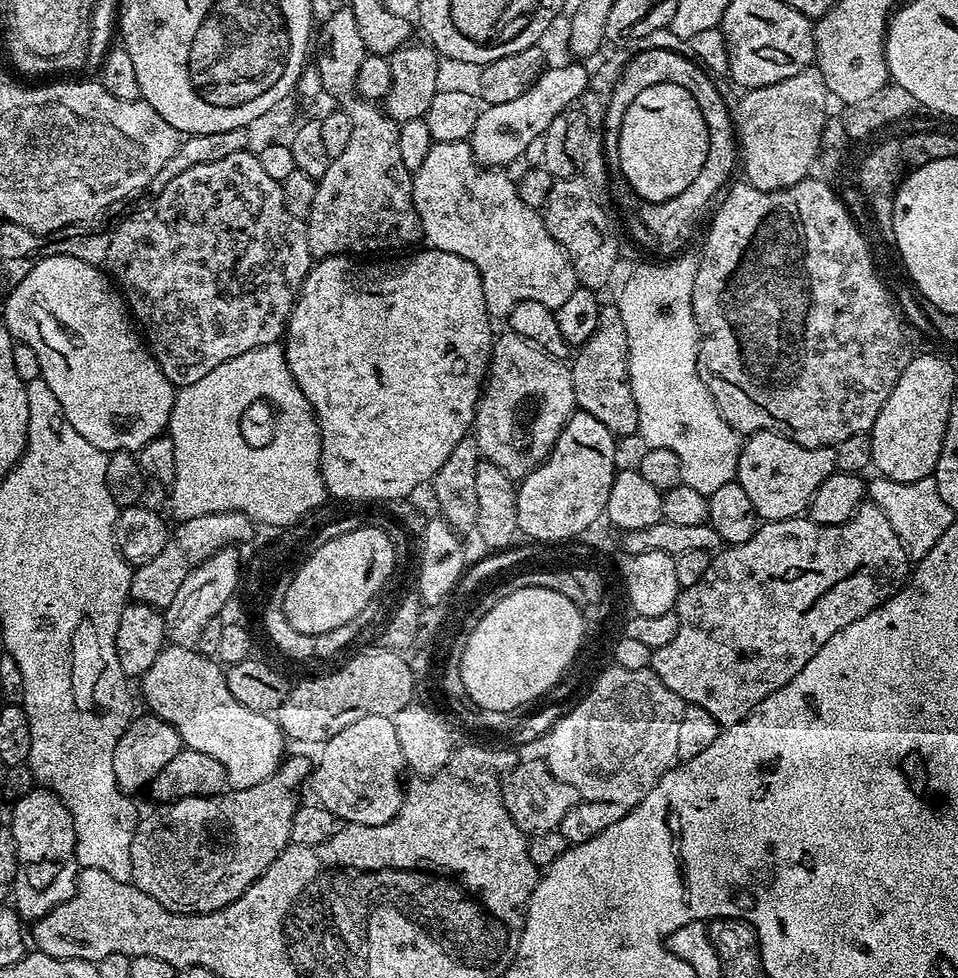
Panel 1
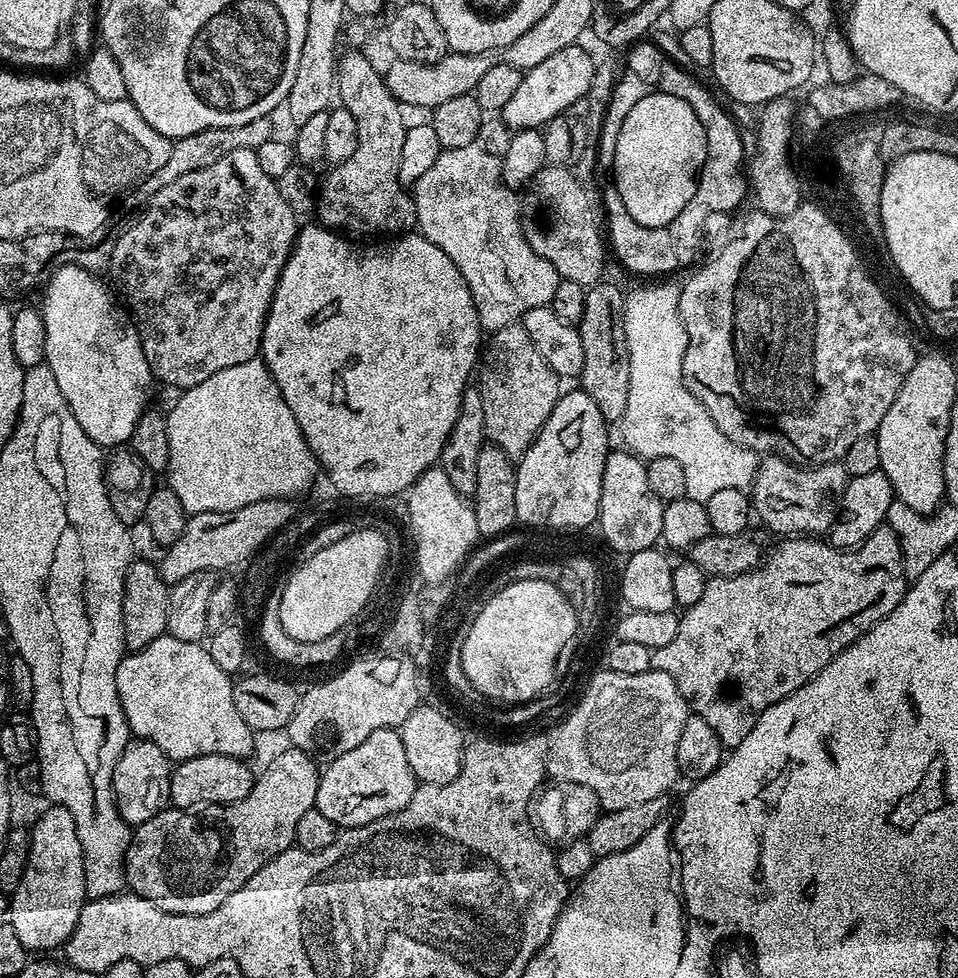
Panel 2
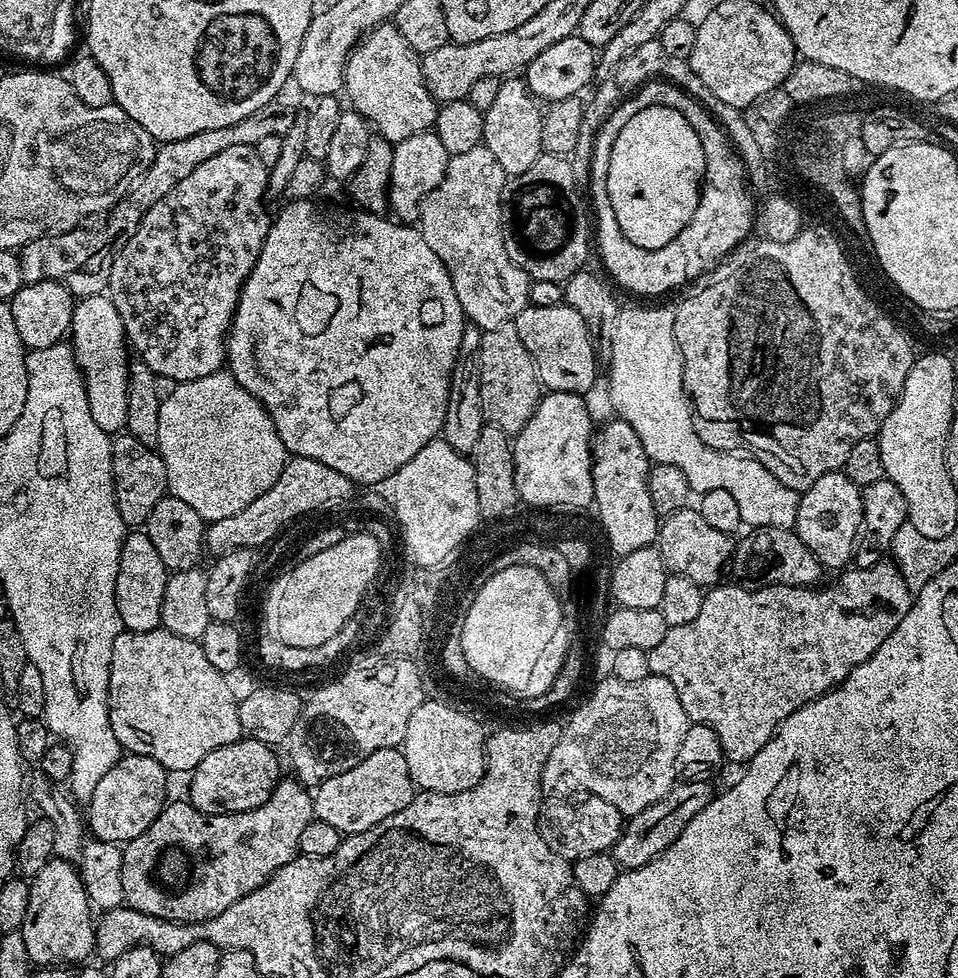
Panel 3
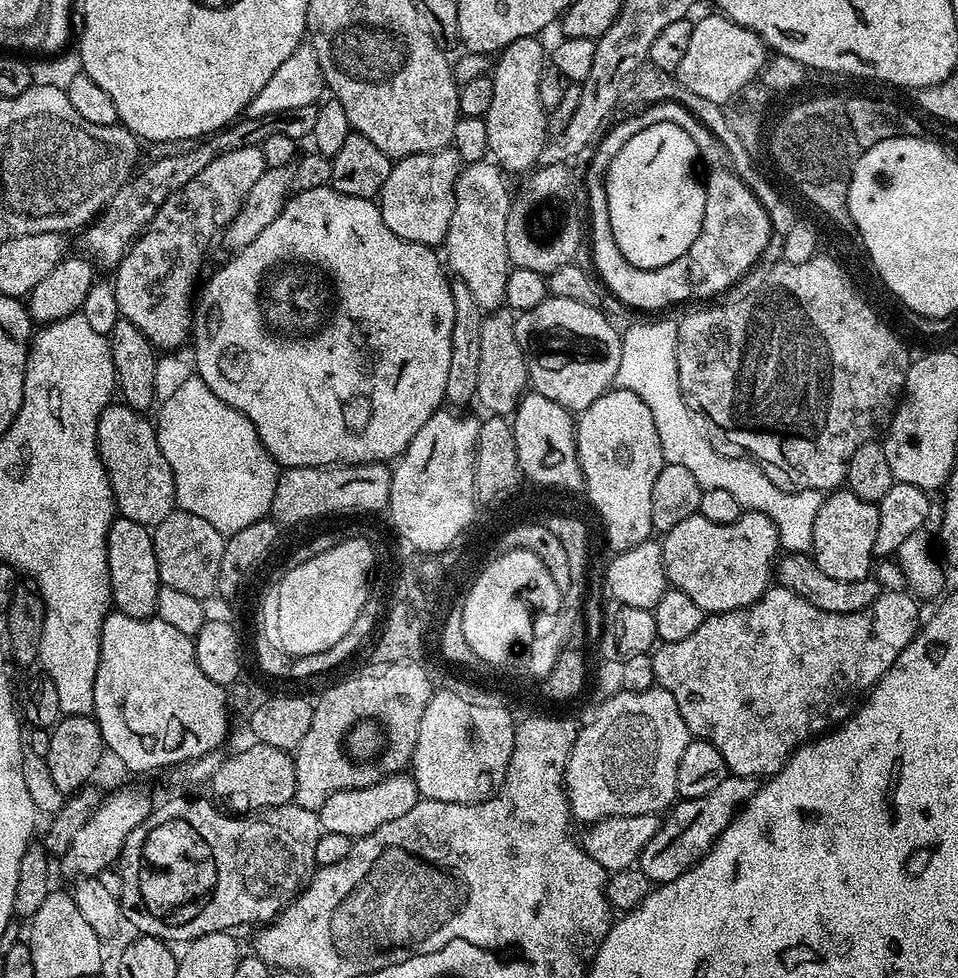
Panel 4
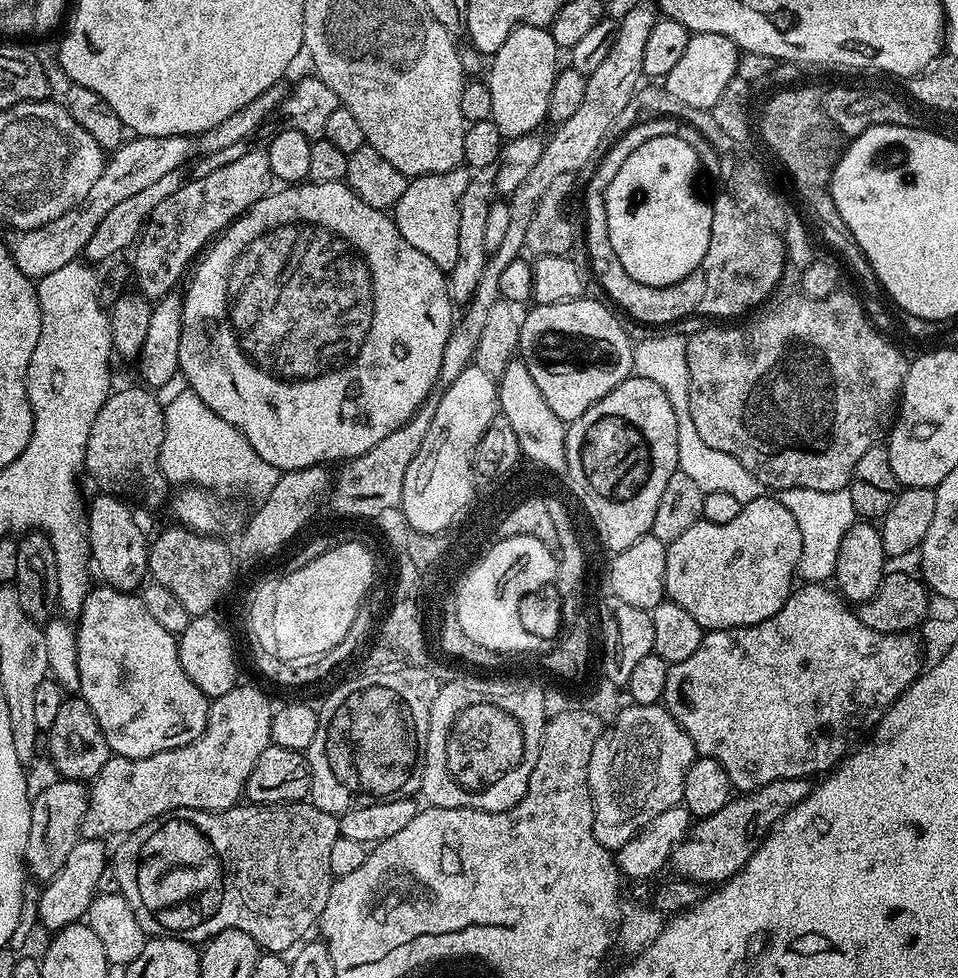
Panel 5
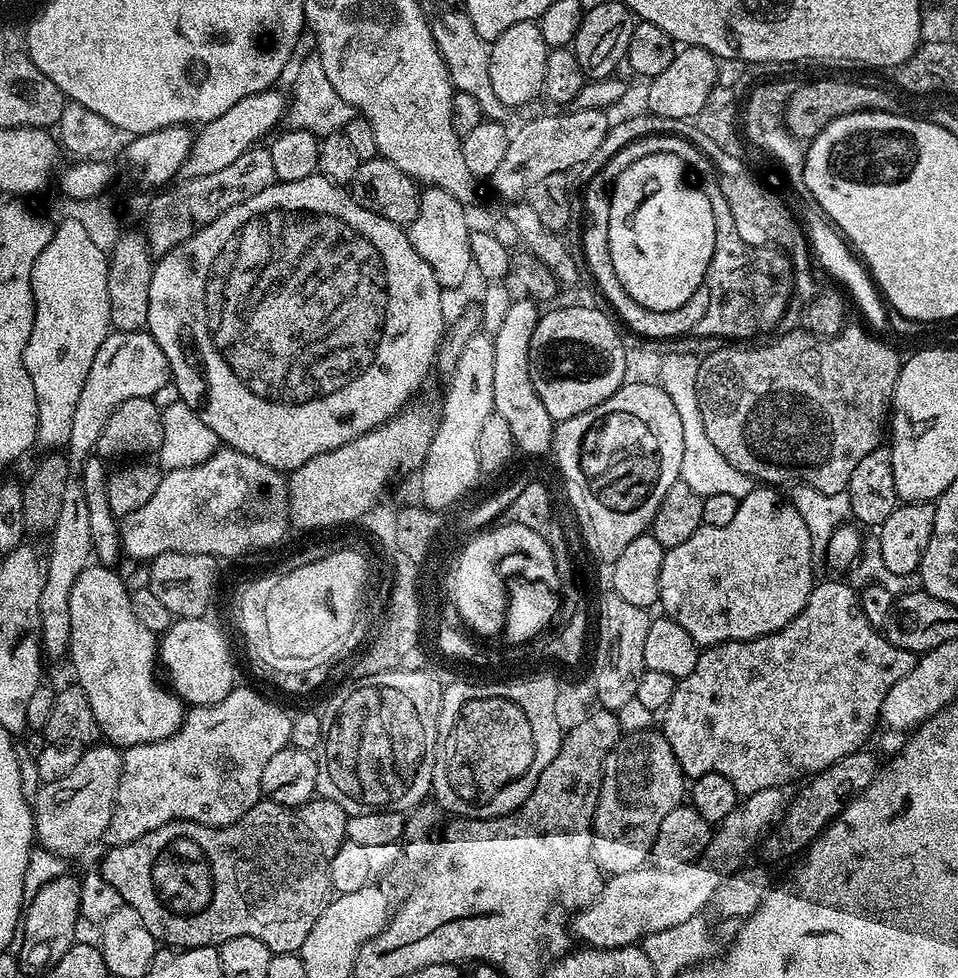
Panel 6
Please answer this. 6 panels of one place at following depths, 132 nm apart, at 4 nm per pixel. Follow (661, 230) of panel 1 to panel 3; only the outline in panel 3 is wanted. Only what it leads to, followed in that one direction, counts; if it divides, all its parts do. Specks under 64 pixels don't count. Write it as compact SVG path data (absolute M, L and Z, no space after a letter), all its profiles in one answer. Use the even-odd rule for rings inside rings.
M650 80L637 88L633 96L623 100L614 109L604 127L599 128L596 141L593 144L592 165L589 170L589 182L586 185L587 195L590 197L590 208L594 213L594 220L598 227L594 236L598 241L598 260L603 264L608 260L608 224L612 224L615 217L614 210L610 206L610 194L607 190L607 180L610 174L610 152L614 150L614 141L618 139L618 133L622 126L639 114L642 110L650 110L650 106L670 106L670 110L678 110L690 126L698 134L704 151L704 183L701 184L700 198L690 222L683 227L677 236L686 250L687 274L695 278L700 274L711 273L719 263L726 260L748 237L746 237L753 224L756 224L756 205L752 198L750 180L748 184L749 169L740 158L740 153L732 145L731 138L708 109L701 106L693 96L688 96L676 84L669 84L667 80Z

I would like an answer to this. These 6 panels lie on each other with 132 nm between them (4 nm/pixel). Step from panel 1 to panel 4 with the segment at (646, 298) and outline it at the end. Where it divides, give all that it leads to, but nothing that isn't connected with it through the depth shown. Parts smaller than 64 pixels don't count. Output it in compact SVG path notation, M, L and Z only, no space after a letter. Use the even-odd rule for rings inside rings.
M675 319L648 320L645 324L632 324L628 329L623 329L620 341L622 358L618 362L616 384L638 394L638 398L642 398L646 406L650 406L650 414L654 414L654 427L658 429L658 442L662 442L665 464L690 470L690 474L694 474L695 480L700 483L701 489L727 490L738 501L741 509L766 514L766 518L770 518L770 522L774 522L778 530L780 547L785 553L807 553L812 546L814 520L818 518L818 510L822 506L825 493L809 488L779 488L757 461L751 458L735 460L732 456L723 456L700 433L700 428L696 425L697 417L684 401L678 382L676 325Z

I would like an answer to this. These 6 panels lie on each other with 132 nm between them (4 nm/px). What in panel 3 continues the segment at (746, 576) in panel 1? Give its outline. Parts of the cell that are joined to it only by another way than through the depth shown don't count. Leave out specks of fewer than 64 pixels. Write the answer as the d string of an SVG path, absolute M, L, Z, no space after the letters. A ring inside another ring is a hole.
M881 562L869 568L852 566L841 571L839 576L840 581L830 585L829 588L824 588L825 586L791 588L781 584L770 584L766 588L757 588L755 586L733 586L731 583L721 582L705 591L702 611L698 613L698 618L686 622L686 626L669 628L666 638L662 638L662 642L658 642L658 646L654 646L654 650L647 652L652 675L666 678L674 685L674 690L678 690L678 702L682 702L682 710L686 710L689 721L694 724L710 726L710 730L714 730L714 734L718 734L718 742L722 742L725 761L732 763L733 760L734 763L740 764L739 766L747 765L748 761L754 758L754 754L758 754L758 750L762 750L762 746L766 746L766 742L770 742L770 738L776 733L776 729L779 728L783 720L790 718L790 714L794 714L794 710L806 706L806 702L818 698L824 692L841 684L850 674L850 670L854 670L854 666L866 662L866 658L873 656L878 650L878 646L882 646L882 642L886 642L886 638L890 638L890 634L896 629L898 622L902 622L902 618L906 618L914 599L914 592L907 588L895 563Z

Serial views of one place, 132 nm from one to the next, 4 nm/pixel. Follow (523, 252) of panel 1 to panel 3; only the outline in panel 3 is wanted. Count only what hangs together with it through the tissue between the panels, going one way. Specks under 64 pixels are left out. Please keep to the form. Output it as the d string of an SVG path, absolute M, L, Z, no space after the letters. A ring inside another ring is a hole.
M483 146L474 150L466 150L466 154L458 154L451 157L446 168L446 174L440 185L426 194L426 198L420 204L420 218L418 227L422 238L426 238L426 243L430 246L430 250L434 250L434 254L438 254L438 258L442 258L442 266L446 266L446 270L450 274L450 282L454 282L454 294L458 294L458 302L462 306L467 323L476 325L481 330L494 330L498 326L515 321L518 313L523 308L529 307L528 285L530 277L519 268L514 262L510 262L510 254L506 254L506 242L504 241L504 217L502 215L502 203L500 199L504 196L504 180L506 174L502 170L502 166L498 166L498 158L494 158L494 154L490 154L490 150Z

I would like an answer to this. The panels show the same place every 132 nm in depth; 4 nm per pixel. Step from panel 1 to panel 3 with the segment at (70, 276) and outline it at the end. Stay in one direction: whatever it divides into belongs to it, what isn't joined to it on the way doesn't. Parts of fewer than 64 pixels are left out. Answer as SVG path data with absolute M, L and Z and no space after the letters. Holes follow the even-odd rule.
M107 295L85 296L76 300L70 343L80 373L84 376L90 414L94 414L94 422L98 422L104 432L119 433L126 422L130 345L124 334L122 318L118 318L118 310L114 310L114 302Z

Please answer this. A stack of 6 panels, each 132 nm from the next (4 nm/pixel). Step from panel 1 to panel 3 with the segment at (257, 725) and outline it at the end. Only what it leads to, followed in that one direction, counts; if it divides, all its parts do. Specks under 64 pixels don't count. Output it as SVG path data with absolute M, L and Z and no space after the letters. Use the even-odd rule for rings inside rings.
M162 626L145 632L120 632L114 638L108 683L108 724L114 726L114 738L118 738L125 753L154 758L172 774L191 773L210 750L241 739L238 696L232 693L228 680L225 673L210 666L198 640L178 638L178 634L170 634Z

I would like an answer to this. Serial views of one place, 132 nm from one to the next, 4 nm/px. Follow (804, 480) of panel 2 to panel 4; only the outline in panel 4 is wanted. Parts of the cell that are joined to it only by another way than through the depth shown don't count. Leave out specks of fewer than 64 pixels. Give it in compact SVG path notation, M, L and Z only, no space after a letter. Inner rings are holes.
M847 490L827 493L814 520L814 538L810 549L818 570L830 574L838 582L858 582L869 579L874 568L874 542L878 538L880 510L876 504L858 498Z

